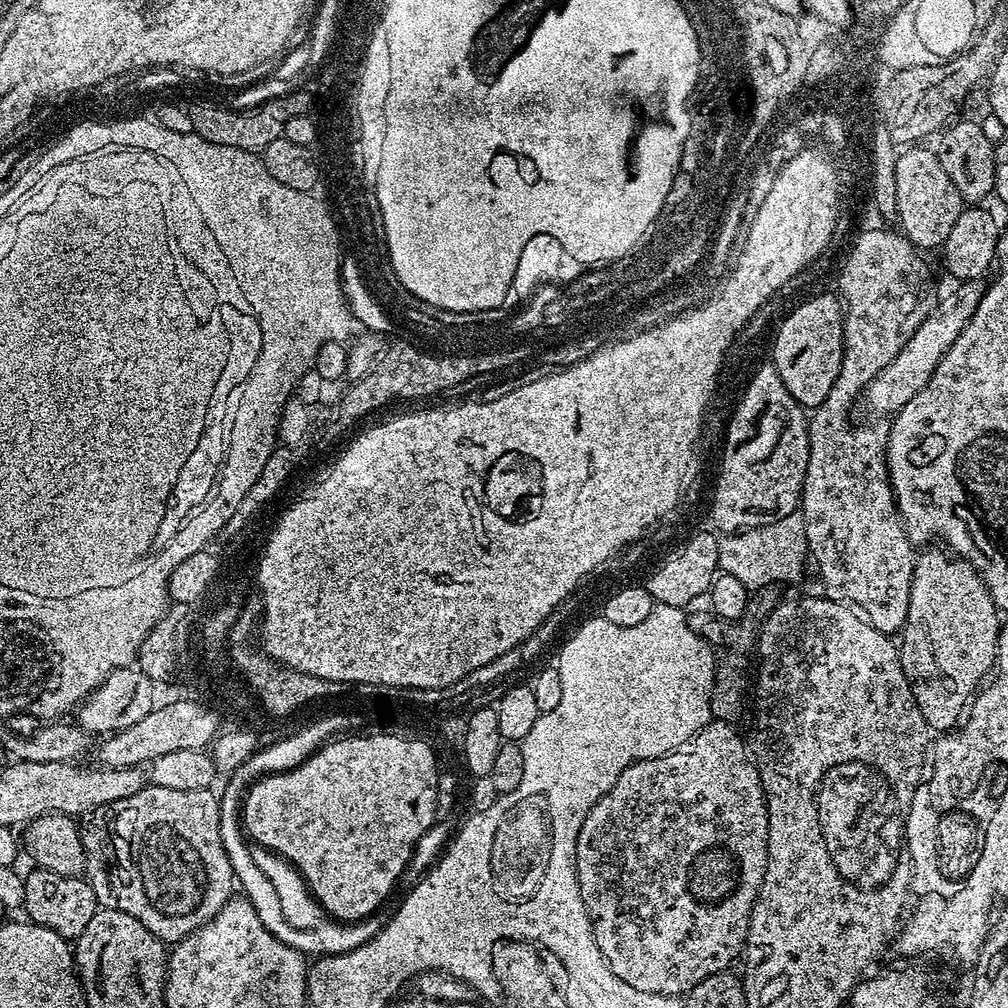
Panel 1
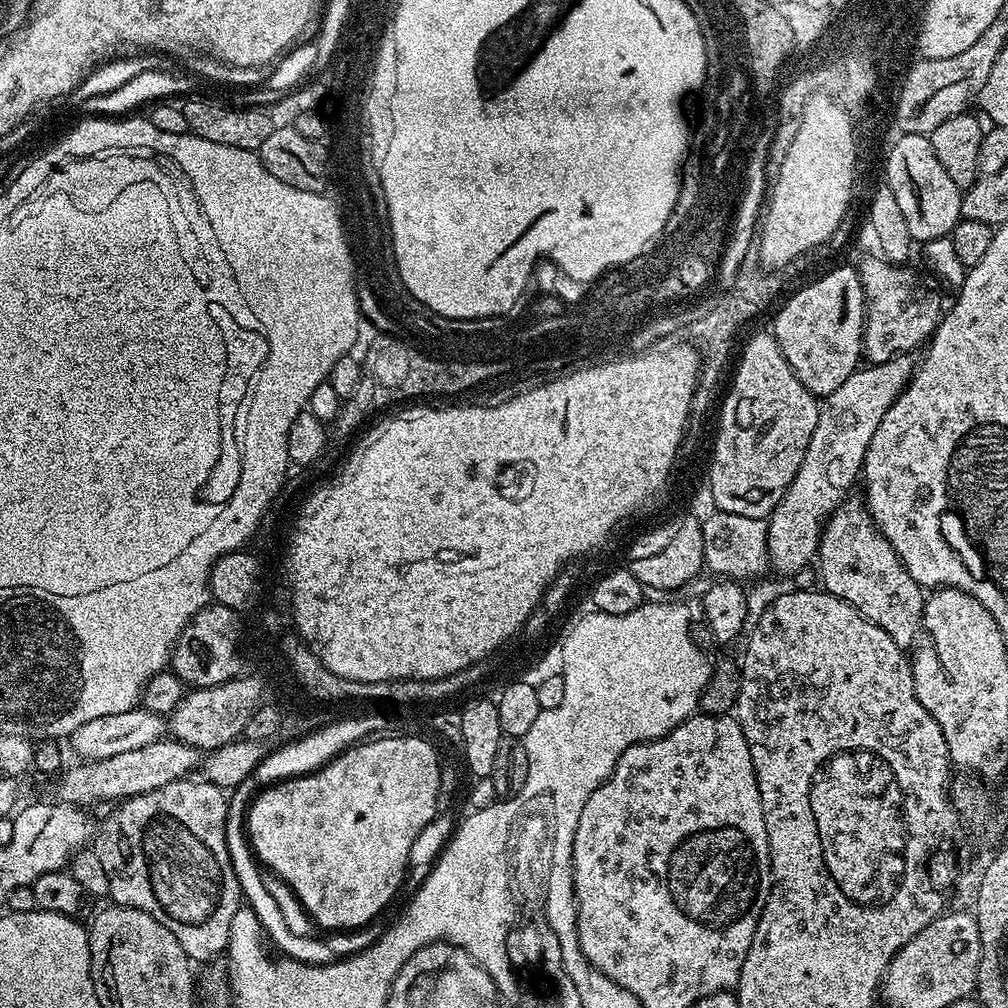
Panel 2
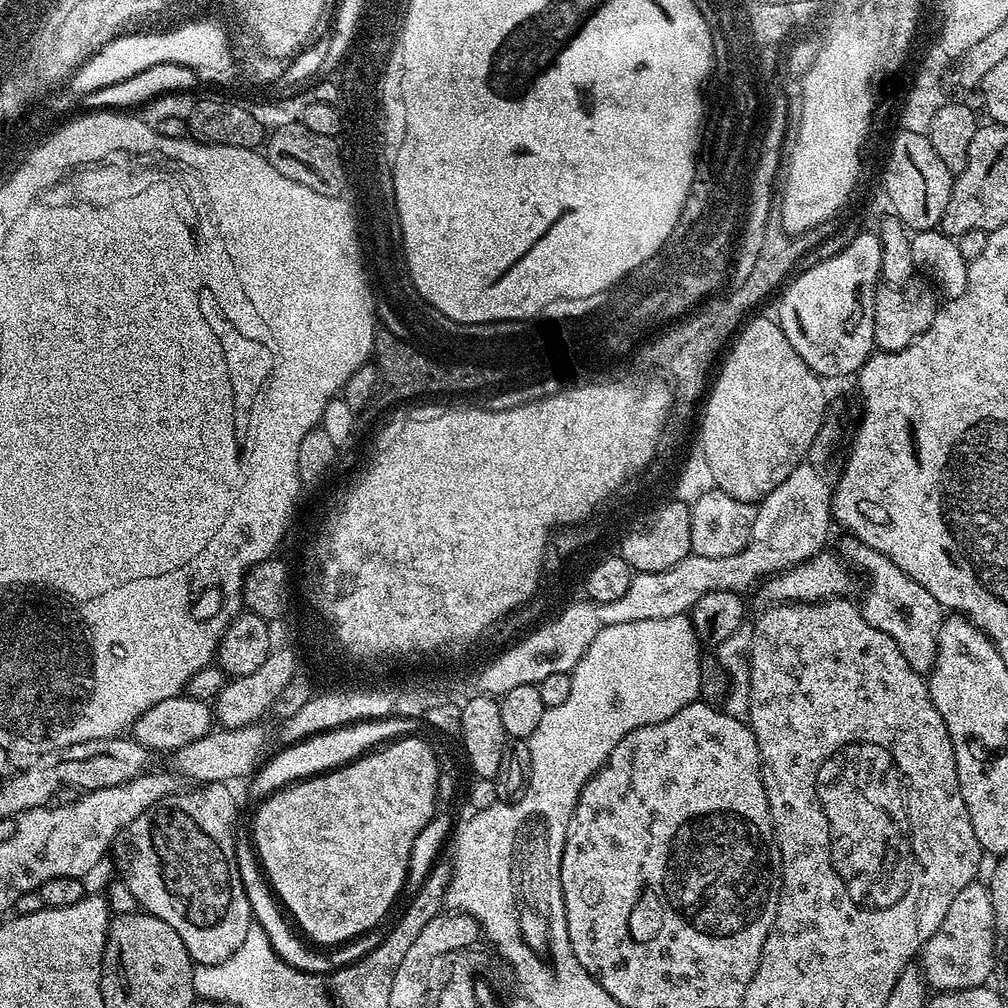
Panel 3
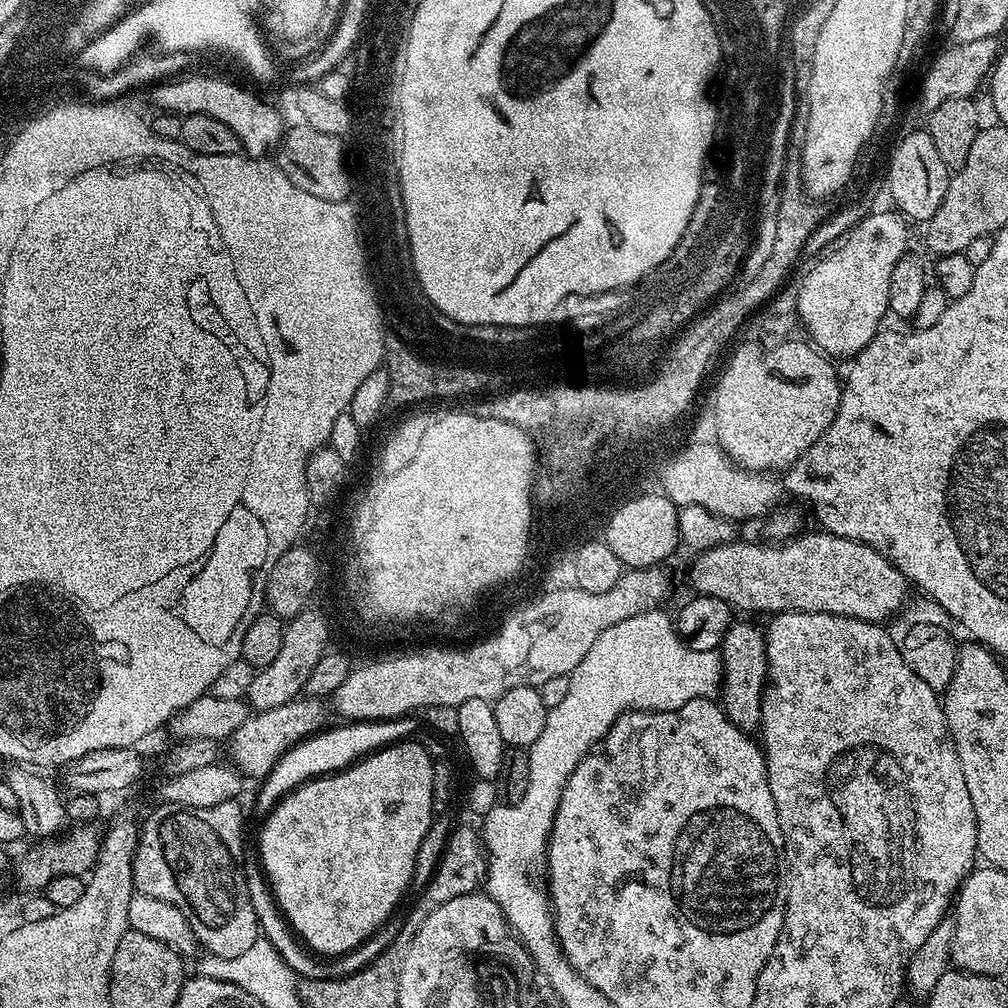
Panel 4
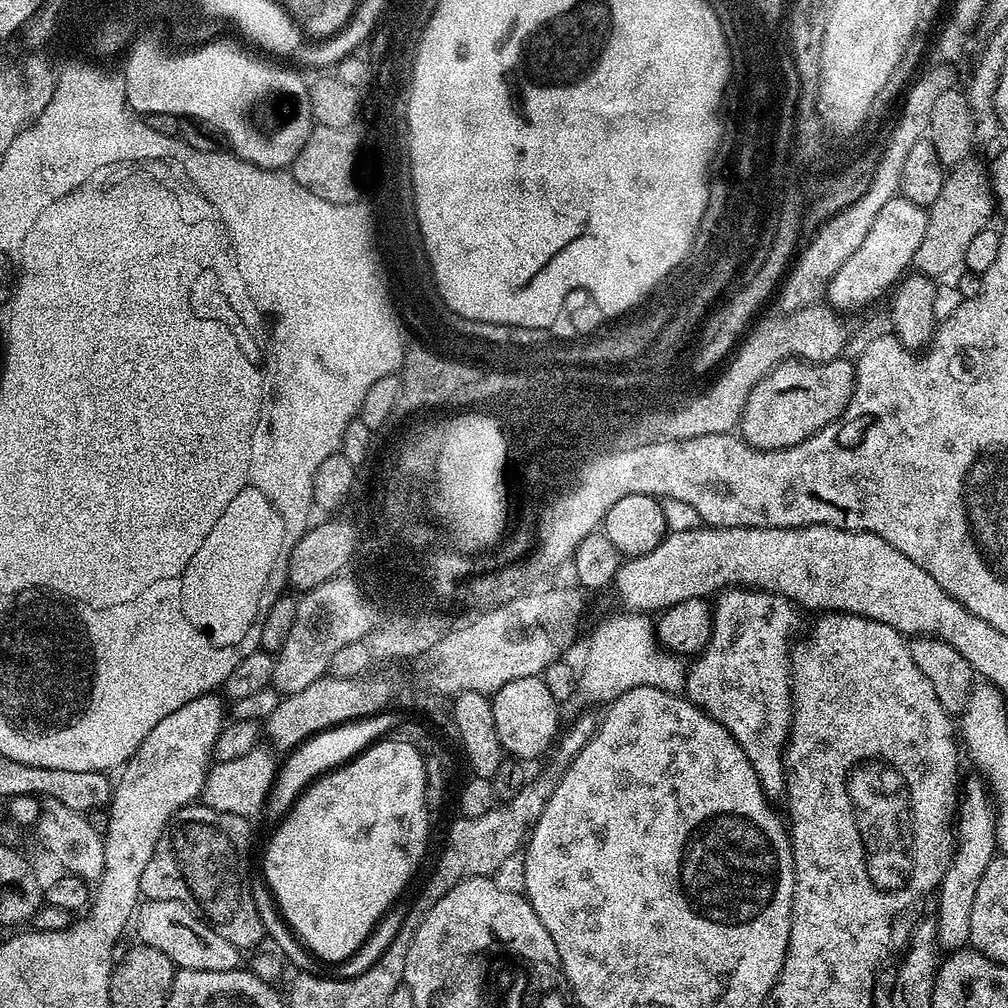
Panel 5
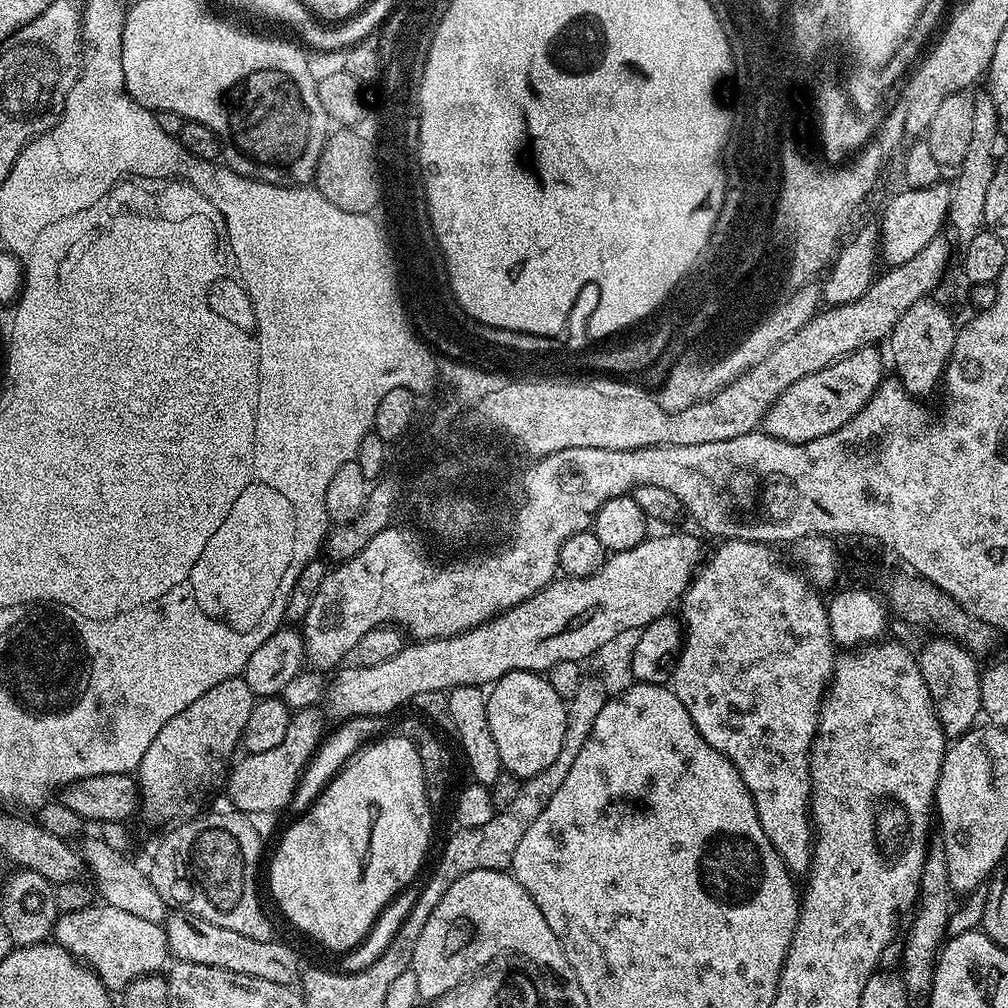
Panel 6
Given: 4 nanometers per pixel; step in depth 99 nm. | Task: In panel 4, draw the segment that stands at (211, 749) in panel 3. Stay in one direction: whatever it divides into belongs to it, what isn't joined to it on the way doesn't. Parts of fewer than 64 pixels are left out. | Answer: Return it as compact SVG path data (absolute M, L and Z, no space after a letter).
M310 695L291 700L282 706L274 706L265 712L253 711L249 719L230 737L231 763L245 777L253 776L256 782L263 781L295 744L315 736L329 723L328 714L330 715L329 705L323 699Z

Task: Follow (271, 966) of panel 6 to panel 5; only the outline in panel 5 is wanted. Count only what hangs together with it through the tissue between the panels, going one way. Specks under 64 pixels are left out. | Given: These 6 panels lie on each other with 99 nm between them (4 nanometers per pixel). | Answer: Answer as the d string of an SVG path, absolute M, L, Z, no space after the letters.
M145 899L137 907L135 924L139 941L145 947L161 950L177 969L230 970L241 965L241 949L196 917L184 903L173 899Z

